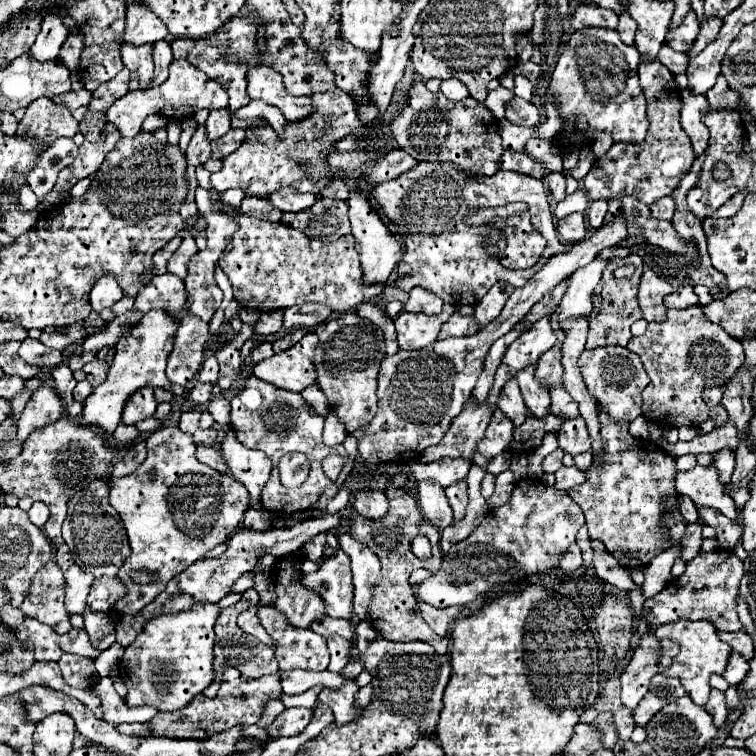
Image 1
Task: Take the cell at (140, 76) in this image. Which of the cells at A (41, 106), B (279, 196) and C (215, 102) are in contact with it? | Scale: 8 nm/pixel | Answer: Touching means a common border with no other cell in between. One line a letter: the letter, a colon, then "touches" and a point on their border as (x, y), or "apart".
A: apart
B: apart
C: touches (137, 89)

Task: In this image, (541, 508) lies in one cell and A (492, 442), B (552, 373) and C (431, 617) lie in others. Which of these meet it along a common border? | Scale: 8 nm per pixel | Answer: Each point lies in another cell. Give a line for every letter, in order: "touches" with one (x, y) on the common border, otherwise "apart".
A: apart
B: apart
C: touches (440, 608)

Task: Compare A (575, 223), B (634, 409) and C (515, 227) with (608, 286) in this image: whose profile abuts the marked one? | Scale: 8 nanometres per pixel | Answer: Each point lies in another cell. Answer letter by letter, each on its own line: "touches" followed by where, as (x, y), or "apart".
A: apart
B: touches (605, 345)
C: apart

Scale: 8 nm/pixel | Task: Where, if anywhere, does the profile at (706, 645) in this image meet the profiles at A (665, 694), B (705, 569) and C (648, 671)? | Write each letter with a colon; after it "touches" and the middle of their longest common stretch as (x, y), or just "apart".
A: touches (676, 680)
B: touches (688, 619)
C: touches (673, 641)

